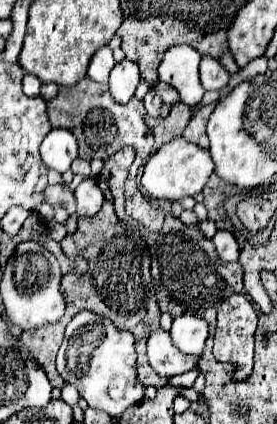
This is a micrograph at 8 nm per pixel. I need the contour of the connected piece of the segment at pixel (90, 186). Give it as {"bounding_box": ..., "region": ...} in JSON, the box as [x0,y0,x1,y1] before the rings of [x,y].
{"bounding_box":[75,178,105,216],"region":[[[89,178],[77,186],[75,200],[77,200],[77,216],[95,216],[103,204],[105,196],[103,196],[97,180]]]}

